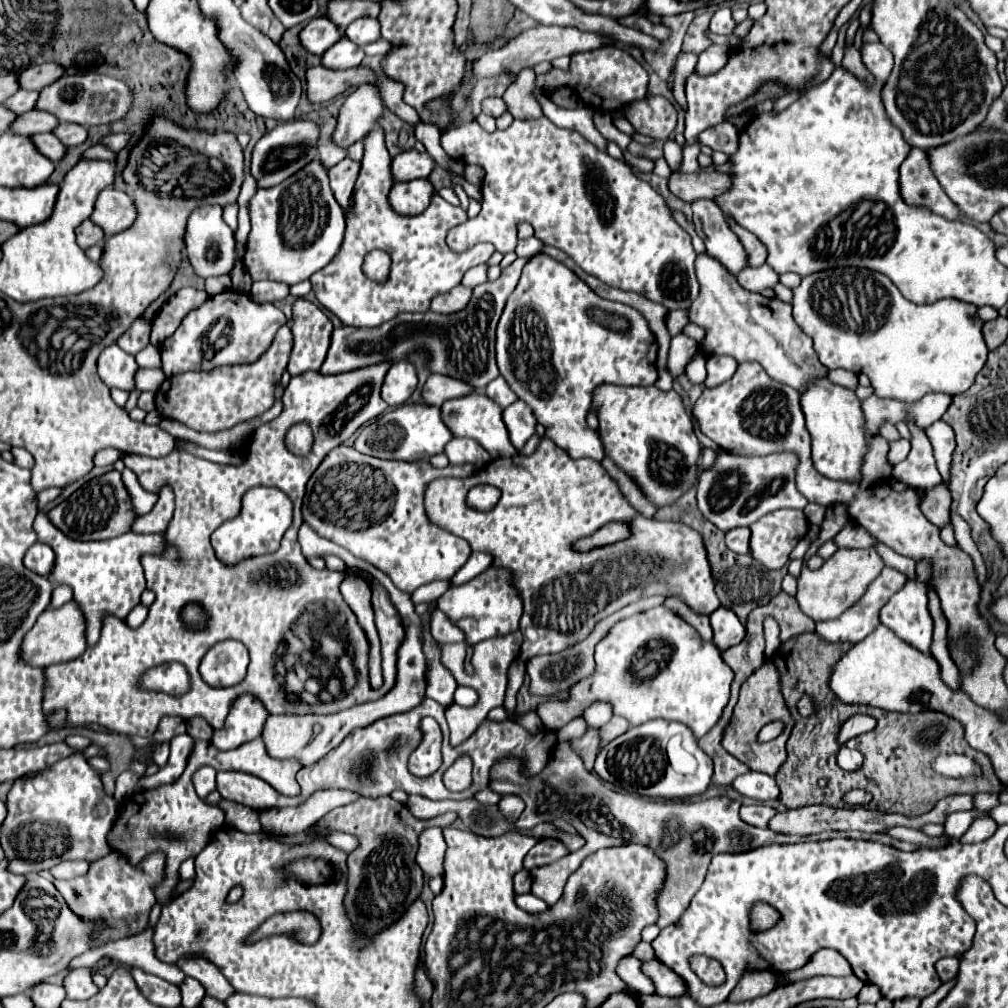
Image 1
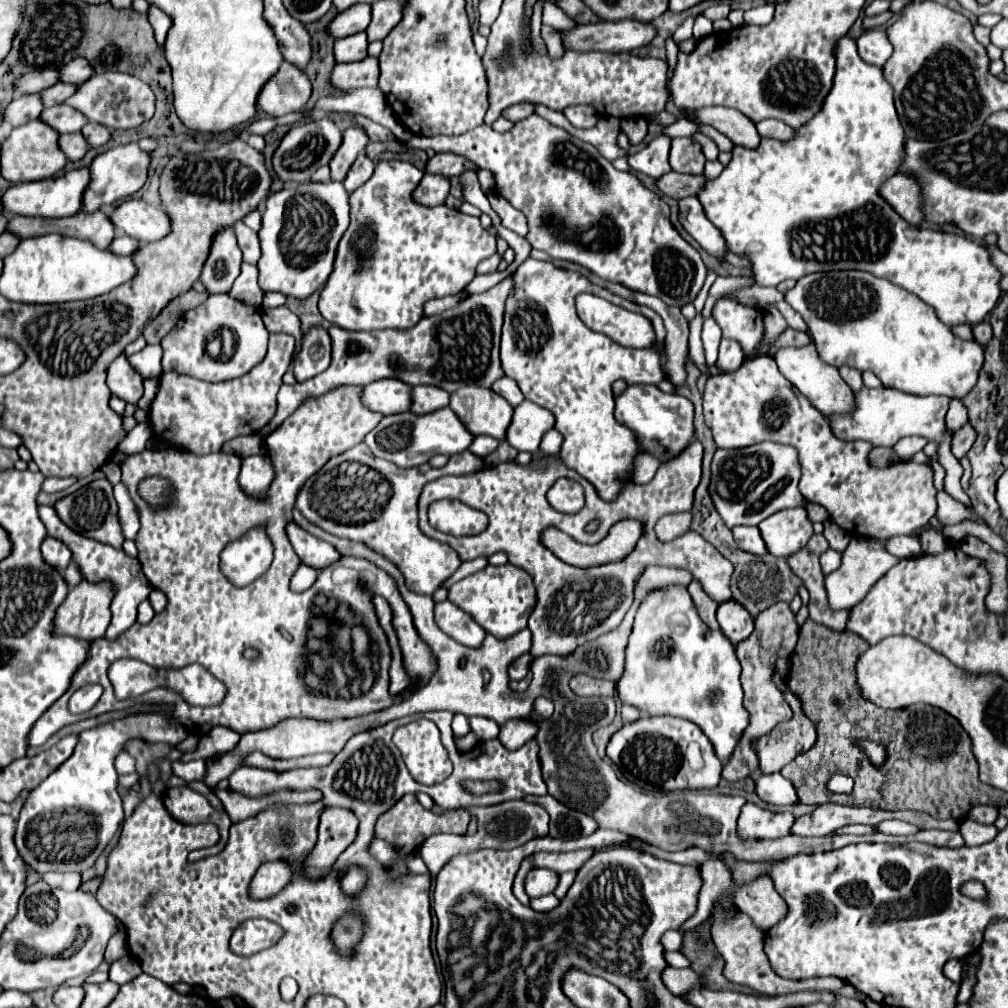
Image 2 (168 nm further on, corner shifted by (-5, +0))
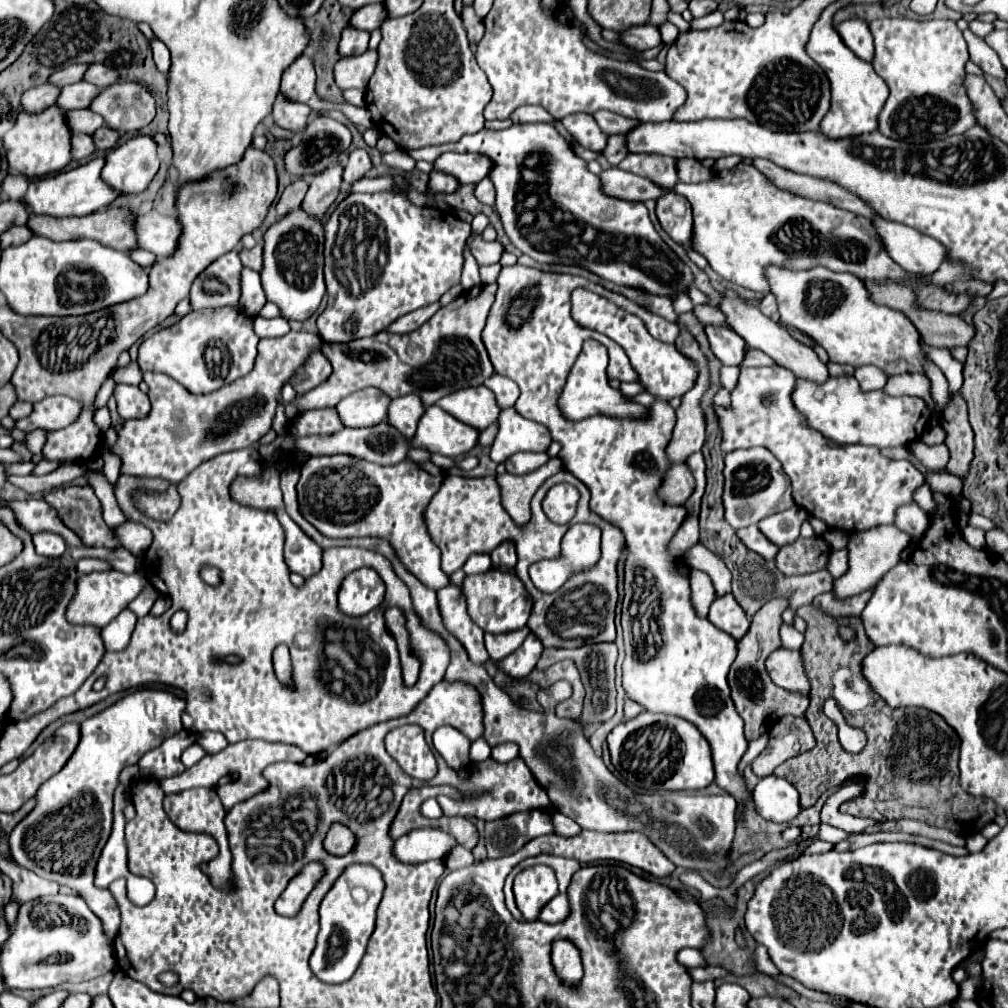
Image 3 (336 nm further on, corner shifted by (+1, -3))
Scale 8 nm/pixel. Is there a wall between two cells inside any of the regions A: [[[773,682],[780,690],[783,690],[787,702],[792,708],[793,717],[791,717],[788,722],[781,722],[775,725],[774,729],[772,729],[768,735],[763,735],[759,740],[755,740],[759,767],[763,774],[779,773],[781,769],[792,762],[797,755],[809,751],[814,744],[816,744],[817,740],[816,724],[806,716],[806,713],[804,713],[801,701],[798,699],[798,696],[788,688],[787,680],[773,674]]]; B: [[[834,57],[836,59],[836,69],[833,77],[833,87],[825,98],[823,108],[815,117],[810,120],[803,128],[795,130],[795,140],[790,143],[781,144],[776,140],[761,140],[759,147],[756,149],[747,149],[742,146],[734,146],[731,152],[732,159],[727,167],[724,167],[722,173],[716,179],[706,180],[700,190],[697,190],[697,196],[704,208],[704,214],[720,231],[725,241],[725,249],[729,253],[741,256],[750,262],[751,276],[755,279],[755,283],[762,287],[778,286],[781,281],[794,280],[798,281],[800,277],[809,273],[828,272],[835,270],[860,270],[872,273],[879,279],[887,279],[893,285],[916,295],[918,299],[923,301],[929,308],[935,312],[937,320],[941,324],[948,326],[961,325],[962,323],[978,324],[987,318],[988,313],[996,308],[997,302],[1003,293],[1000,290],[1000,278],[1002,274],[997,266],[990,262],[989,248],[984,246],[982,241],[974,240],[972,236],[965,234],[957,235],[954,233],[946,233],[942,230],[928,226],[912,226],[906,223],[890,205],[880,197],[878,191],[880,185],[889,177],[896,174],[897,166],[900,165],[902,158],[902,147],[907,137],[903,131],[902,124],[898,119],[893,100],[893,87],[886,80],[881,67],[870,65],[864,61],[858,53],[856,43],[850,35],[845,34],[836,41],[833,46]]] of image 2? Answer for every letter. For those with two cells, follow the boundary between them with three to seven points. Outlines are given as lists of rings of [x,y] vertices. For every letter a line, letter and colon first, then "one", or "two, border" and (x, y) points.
A: one
B: one

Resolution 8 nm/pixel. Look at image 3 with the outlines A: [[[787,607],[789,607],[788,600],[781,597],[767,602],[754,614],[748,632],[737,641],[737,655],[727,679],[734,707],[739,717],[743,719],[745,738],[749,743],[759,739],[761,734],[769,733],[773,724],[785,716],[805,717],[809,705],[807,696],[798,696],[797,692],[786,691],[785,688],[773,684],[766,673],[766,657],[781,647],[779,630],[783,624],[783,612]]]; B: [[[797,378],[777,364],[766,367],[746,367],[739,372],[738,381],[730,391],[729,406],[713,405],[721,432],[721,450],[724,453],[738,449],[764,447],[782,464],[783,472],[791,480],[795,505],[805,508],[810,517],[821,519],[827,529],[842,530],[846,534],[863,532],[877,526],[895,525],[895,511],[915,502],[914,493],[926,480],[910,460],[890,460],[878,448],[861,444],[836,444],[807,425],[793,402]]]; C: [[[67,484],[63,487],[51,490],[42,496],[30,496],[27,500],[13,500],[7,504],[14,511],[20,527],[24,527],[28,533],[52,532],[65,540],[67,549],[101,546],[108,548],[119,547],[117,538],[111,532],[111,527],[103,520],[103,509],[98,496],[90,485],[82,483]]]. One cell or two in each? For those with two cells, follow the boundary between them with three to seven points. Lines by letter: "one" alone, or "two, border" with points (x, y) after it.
A: one
B: one
C: two, border (42, 496), (56, 511), (59, 519), (85, 545)

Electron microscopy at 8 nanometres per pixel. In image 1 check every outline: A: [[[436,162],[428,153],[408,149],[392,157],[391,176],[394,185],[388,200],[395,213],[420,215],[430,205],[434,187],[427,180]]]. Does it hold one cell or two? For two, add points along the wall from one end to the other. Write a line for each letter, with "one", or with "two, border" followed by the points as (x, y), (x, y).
A: two, border (425, 178), (419, 177), (394, 183)

